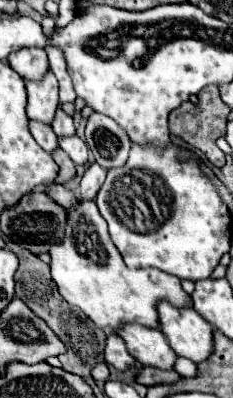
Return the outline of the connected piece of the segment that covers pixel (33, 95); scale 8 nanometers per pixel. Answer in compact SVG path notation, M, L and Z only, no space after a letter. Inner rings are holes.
M47 72L41 82L27 82L27 96L27 116L31 120L51 124L59 106L59 88L53 72Z

